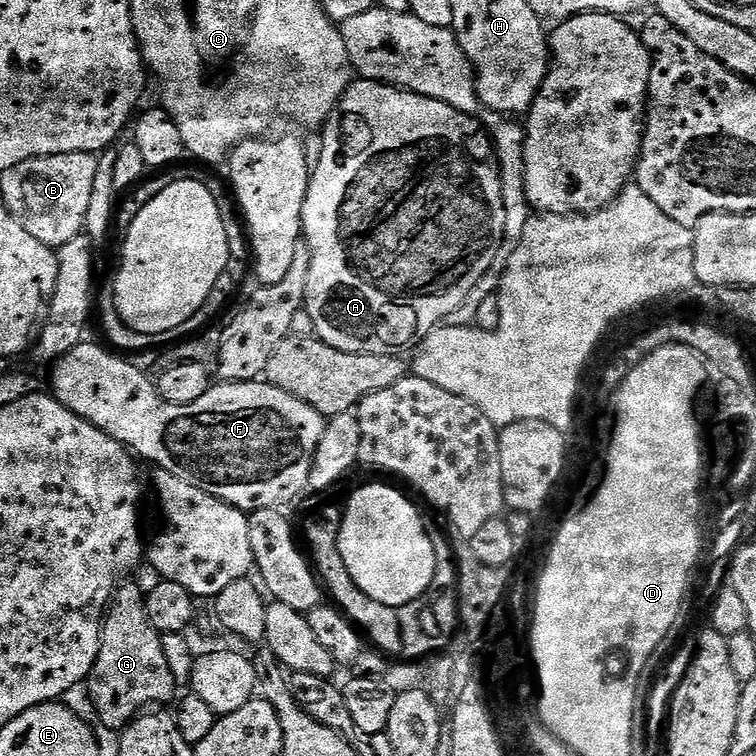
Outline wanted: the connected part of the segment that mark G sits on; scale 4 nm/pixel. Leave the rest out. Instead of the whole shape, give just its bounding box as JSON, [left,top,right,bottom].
[86,583,178,730]

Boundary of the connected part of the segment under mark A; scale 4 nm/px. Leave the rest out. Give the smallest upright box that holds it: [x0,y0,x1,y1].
[302,79,506,356]

